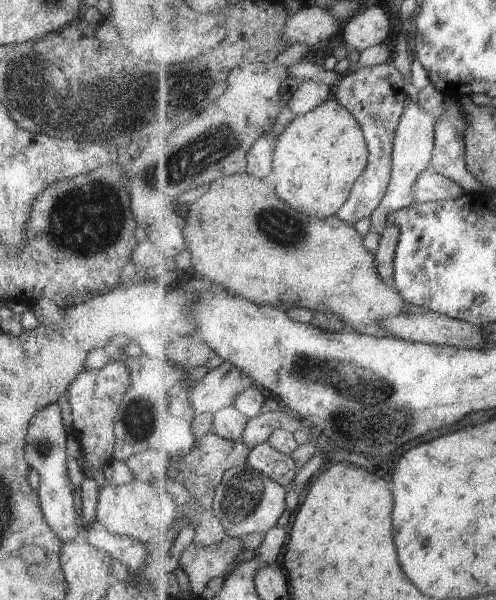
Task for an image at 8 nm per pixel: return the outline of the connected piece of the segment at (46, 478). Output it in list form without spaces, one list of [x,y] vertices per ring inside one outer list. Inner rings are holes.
[[[56,403],[47,404],[39,410],[28,423],[26,429],[24,458],[29,468],[34,468],[39,476],[38,492],[36,494],[40,512],[54,533],[54,536],[62,543],[78,536],[75,525],[77,514],[72,505],[72,485],[70,484],[66,467],[64,465],[64,441],[66,432],[60,421],[60,408]]]

